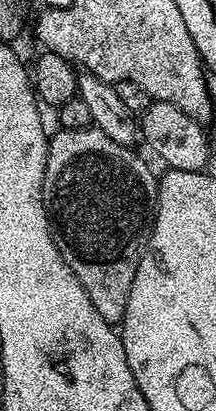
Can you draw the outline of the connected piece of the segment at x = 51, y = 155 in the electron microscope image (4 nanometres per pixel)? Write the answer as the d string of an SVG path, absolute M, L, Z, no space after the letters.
M55 129L46 147L46 171L44 172L44 184L42 185L42 199L46 202L46 215L50 218L50 229L54 231L54 243L64 256L68 268L76 272L76 280L84 284L84 292L88 292L88 300L96 307L96 312L104 316L104 320L111 324L121 323L124 312L128 308L128 292L132 292L132 280L136 280L136 268L140 264L143 254L146 253L146 246L150 243L154 217L158 211L158 187L160 185L159 175L154 175L154 170L141 158L137 149L116 144L116 140L108 140L104 132L96 129L89 130L63 130Z

